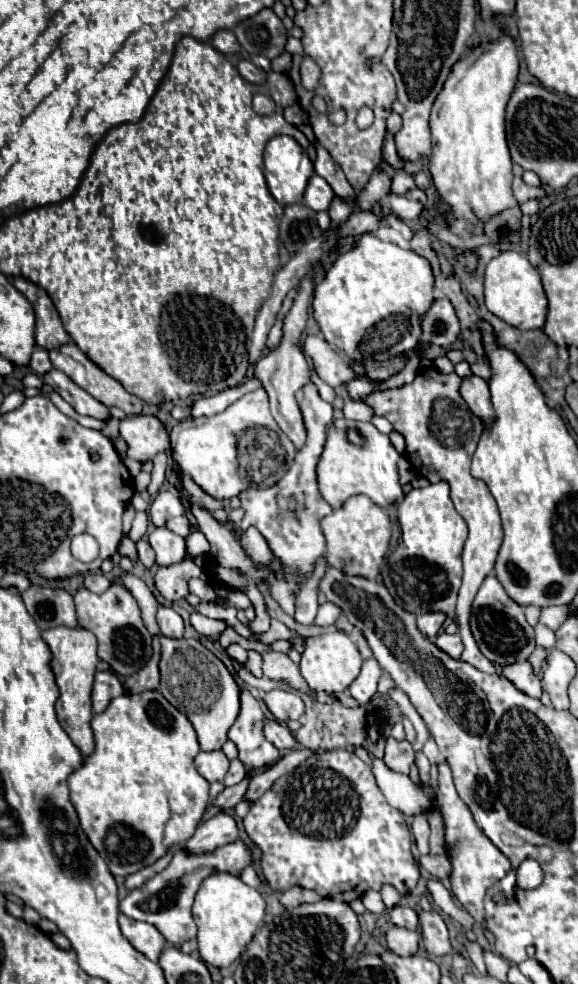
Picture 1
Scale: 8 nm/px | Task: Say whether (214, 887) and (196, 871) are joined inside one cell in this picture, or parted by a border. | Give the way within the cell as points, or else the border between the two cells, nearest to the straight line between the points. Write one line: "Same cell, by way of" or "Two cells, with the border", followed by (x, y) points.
Two cells, with the border (196, 939), (198, 926), (195, 924), (192, 915), (192, 907), (201, 884), (206, 879), (209, 879), (209, 876), (219, 872), (241, 877)

